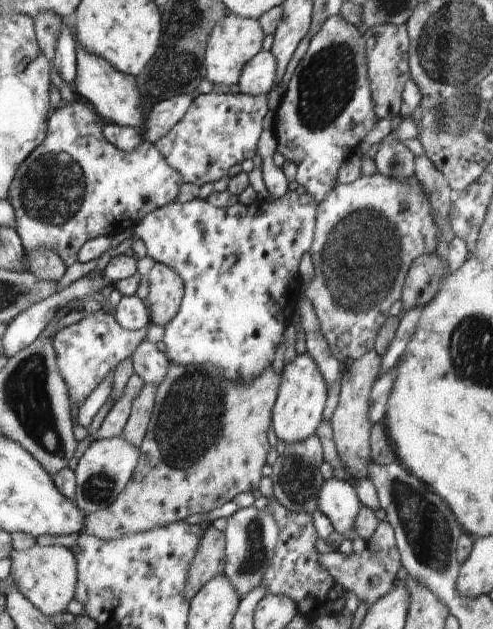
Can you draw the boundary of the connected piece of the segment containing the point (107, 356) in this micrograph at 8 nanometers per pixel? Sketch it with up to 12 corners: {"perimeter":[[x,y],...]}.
{"perimeter":[[104,312],[53,337],[81,406],[142,343]]}

